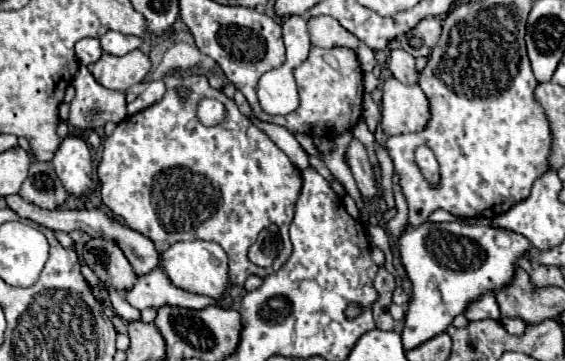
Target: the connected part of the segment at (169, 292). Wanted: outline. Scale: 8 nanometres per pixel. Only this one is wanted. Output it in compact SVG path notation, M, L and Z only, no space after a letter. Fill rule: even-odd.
M158 267L148 275L138 277L136 285L132 291L124 293L124 299L136 307L136 309L146 309L146 307L162 307L162 305L174 305L174 307L184 307L184 309L206 309L210 305L216 307L232 307L234 299L232 295L226 291L222 293L220 299L212 299L212 297L204 297L204 295L196 295L196 293L188 293L184 289L174 287L168 277L164 275L164 271Z

